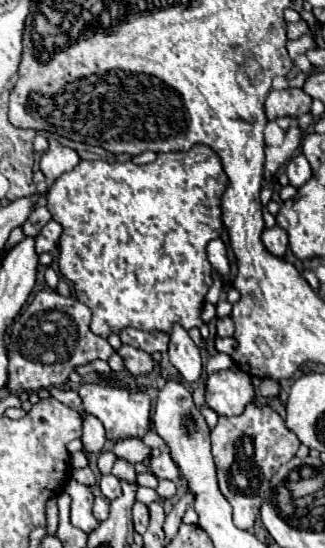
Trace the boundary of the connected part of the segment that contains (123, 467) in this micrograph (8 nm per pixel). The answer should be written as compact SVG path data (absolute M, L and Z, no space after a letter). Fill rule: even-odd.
M116 460L114 468L112 468L112 474L114 474L116 478L122 478L122 480L130 482L130 484L136 484L136 470L134 470L134 466L132 466L130 462L126 462L126 460Z

